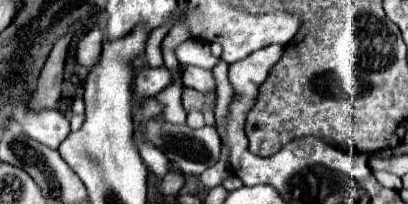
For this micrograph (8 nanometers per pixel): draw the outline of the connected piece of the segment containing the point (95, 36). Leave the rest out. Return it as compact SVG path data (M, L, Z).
M95 27L93 31L89 31L89 33L79 41L79 45L77 45L77 61L79 61L81 65L93 67L93 65L99 61L99 57L101 57L103 39L105 39L105 35L103 35L101 29Z

